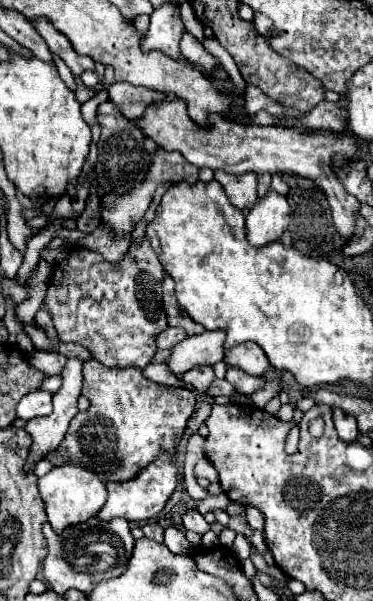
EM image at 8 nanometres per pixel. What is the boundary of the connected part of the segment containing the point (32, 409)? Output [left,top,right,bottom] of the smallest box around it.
[17,391,51,421]

